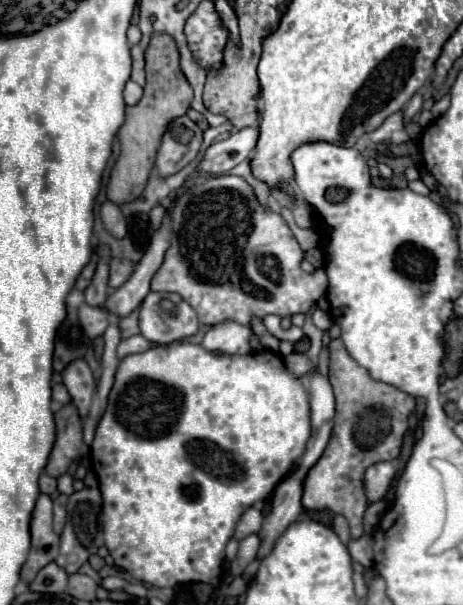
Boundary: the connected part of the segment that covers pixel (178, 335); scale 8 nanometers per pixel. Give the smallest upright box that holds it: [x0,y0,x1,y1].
[140,292,198,344]

